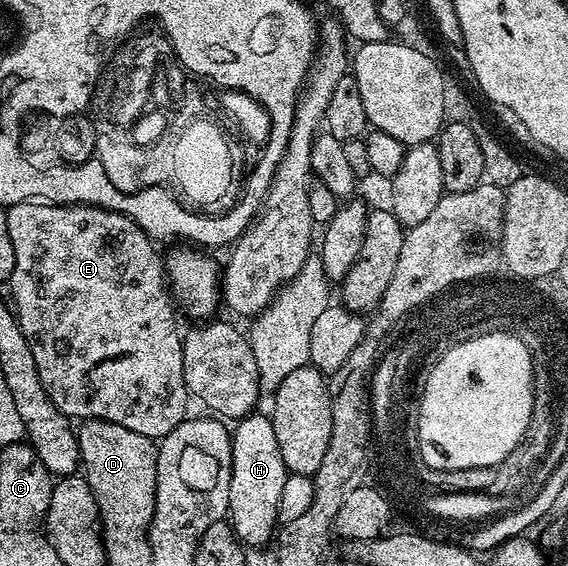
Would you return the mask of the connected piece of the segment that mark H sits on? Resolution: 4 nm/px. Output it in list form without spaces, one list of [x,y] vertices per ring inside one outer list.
[[[253,414],[244,417],[231,429],[231,436],[233,462],[227,515],[241,544],[248,548],[263,549],[264,543],[267,540],[269,543],[277,531],[280,519],[278,502],[282,502],[282,486],[286,486],[286,478],[290,473],[288,467],[282,462],[282,450],[278,450],[278,434],[274,434],[274,426],[267,415]]]

